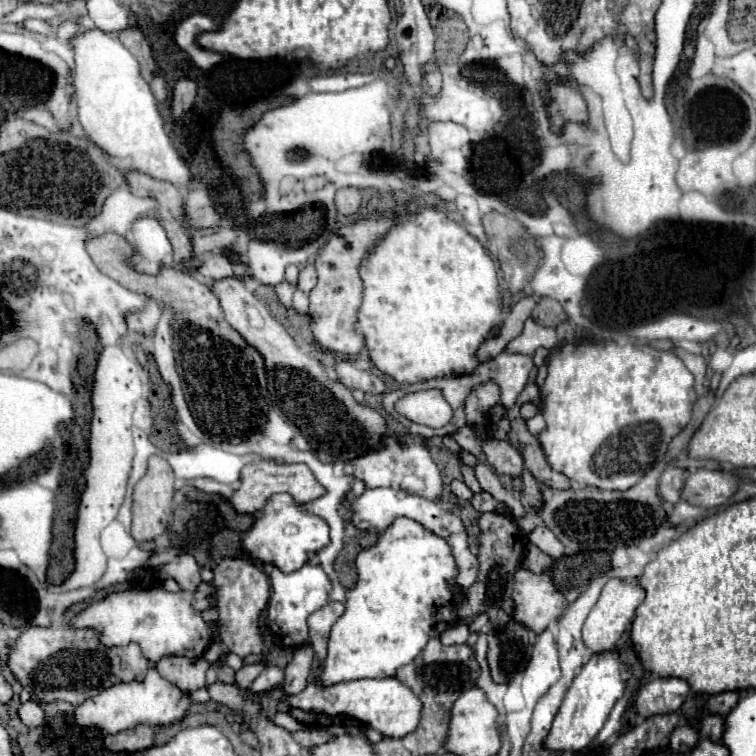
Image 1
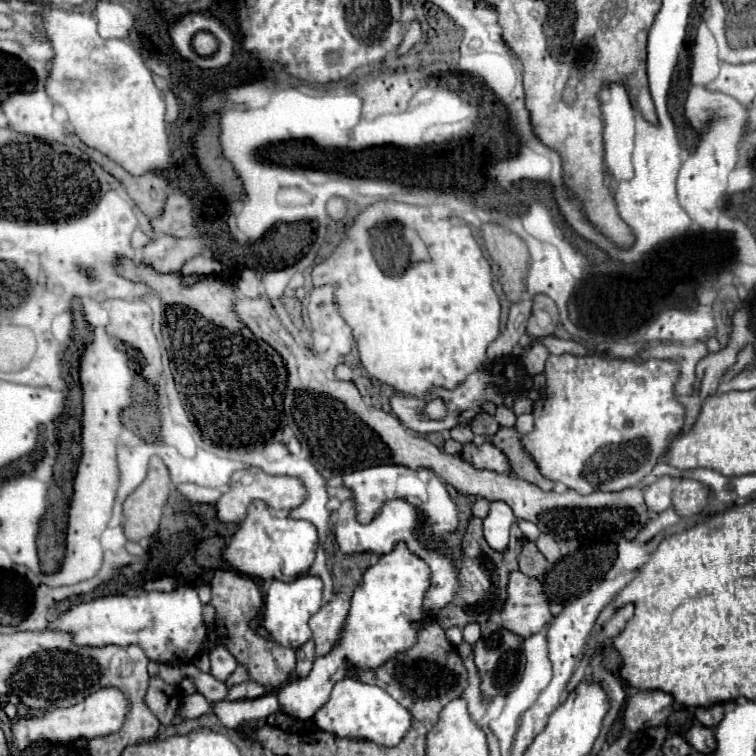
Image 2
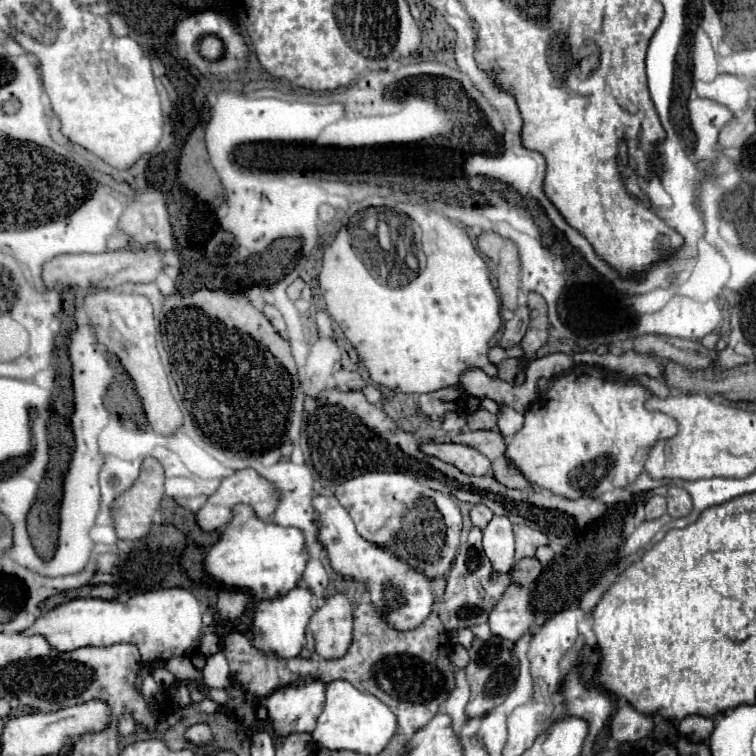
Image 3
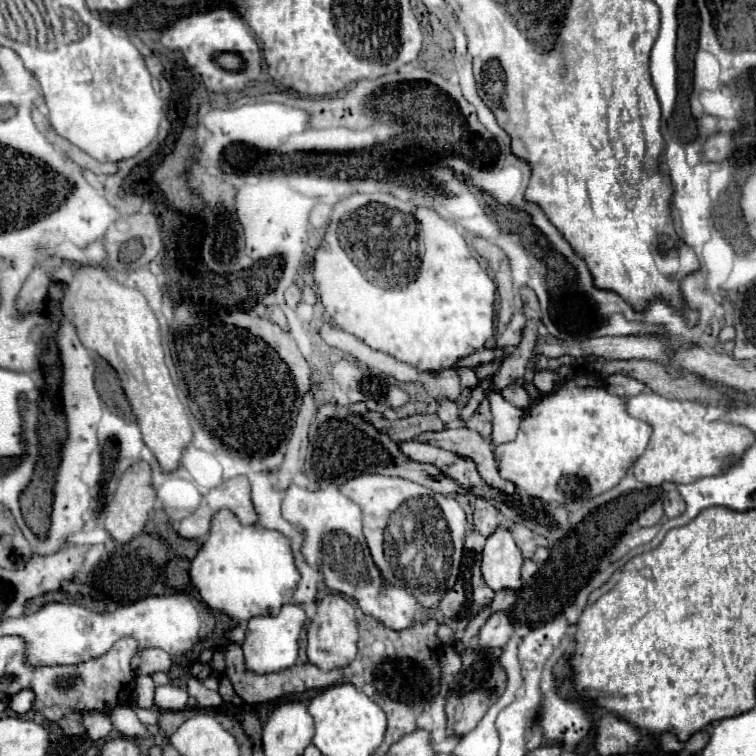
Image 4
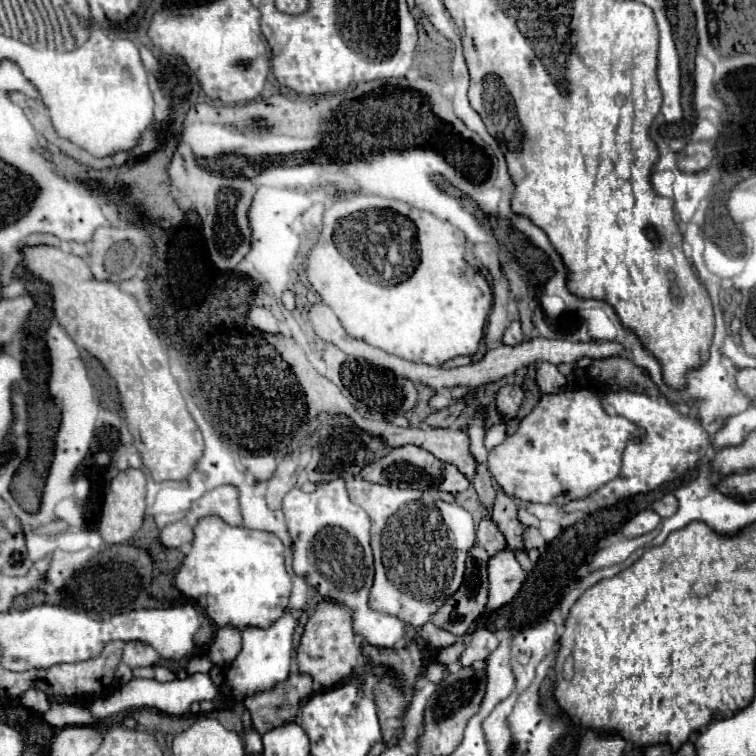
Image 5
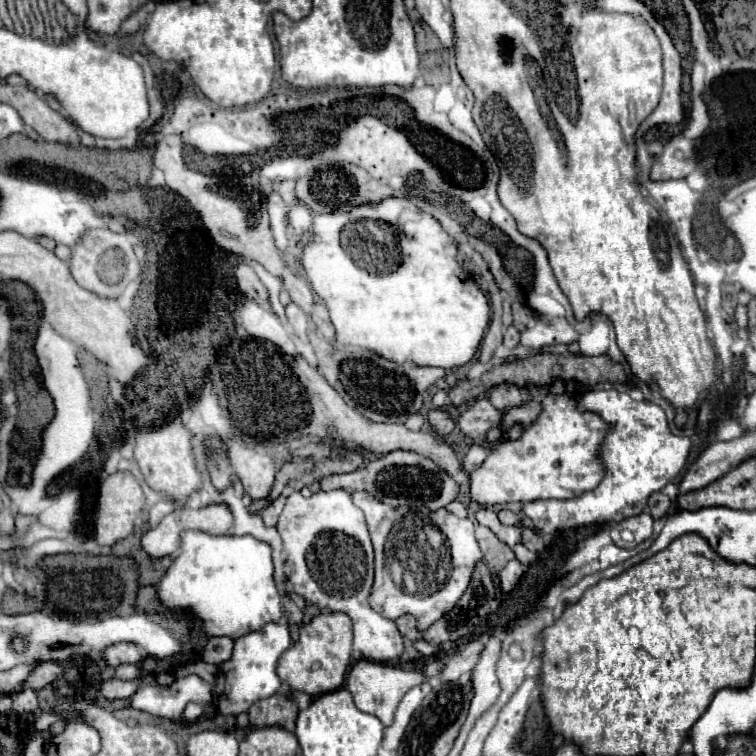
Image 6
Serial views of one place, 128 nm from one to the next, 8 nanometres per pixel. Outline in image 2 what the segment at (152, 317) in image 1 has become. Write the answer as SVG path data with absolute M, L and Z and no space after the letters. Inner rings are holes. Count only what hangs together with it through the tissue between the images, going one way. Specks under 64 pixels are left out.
M110 300L110 336L128 342L144 356L142 376L158 386L162 372L160 348L156 348L156 336L152 332L152 310L144 300Z

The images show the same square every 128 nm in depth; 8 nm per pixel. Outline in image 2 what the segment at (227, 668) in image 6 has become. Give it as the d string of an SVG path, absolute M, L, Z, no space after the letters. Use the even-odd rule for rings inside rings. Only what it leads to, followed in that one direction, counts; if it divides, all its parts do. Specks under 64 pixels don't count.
M312 574L298 576L292 582L282 582L282 580L270 582L270 586L266 590L266 598L264 598L264 628L272 634L274 642L296 650L312 638L308 620L322 606L322 588L324 588L322 580Z

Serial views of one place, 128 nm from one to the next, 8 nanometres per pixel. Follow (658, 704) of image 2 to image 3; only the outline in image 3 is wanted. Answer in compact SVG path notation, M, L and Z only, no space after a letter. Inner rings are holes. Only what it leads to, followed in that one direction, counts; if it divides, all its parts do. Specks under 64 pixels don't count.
M620 704L612 716L610 732L618 742L636 742L648 736L654 728L654 716L642 714L630 704Z

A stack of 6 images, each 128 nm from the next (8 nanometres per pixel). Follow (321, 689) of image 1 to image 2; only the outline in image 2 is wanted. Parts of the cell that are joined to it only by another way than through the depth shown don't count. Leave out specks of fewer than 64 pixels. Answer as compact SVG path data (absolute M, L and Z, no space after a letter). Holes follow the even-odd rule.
M344 678L334 684L330 700L314 714L314 722L320 730L332 732L340 738L366 738L382 746L396 746L408 732L412 716L380 686L364 684L356 678ZM274 692L264 694L254 700L238 700L238 702L218 702L214 704L214 714L226 728L238 728L248 720L266 720L270 714L278 712L278 696Z

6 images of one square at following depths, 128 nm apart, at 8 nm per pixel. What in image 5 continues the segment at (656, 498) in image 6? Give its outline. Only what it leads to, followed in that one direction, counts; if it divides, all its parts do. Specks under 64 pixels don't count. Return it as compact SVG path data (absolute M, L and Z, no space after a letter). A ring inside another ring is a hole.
M664 494L660 500L656 500L656 502L652 504L652 508L654 508L662 518L668 518L668 516L672 516L672 514L676 512L678 500L676 500L674 494Z

